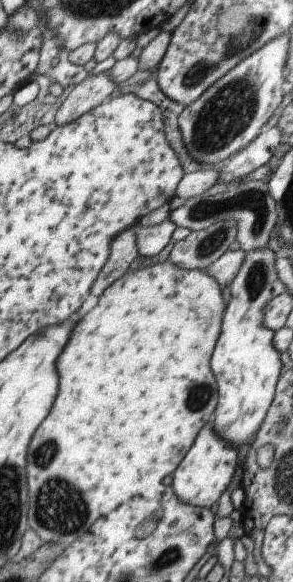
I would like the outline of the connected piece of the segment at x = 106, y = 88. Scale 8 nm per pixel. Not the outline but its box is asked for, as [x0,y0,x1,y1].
[55,70,117,125]

